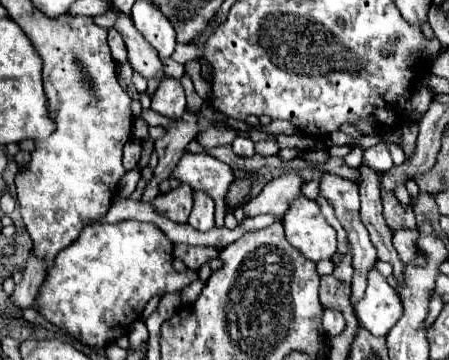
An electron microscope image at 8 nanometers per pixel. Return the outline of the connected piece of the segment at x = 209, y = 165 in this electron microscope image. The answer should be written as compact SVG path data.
M186 152L178 162L174 176L180 182L188 182L194 190L208 194L216 204L216 220L224 220L224 196L234 182L234 170L206 154Z

